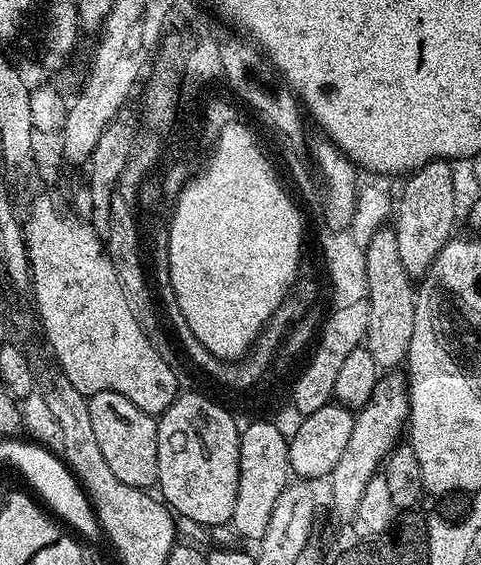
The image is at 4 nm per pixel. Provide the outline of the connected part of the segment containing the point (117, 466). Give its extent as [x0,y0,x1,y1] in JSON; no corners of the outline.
[89,391,158,489]

